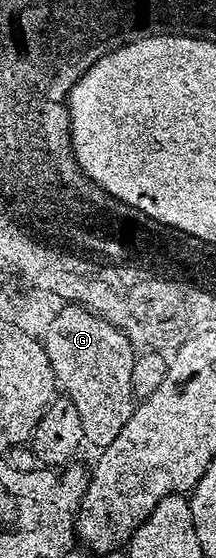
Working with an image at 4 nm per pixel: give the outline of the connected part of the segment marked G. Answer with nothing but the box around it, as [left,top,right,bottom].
[44,305,136,449]

